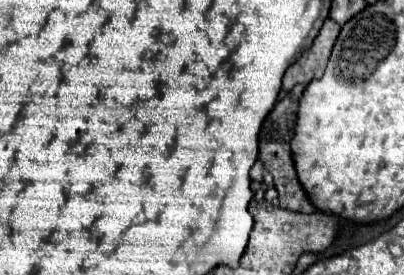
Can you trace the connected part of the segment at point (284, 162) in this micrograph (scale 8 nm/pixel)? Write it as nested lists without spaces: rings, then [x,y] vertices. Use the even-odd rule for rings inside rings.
[[[297,86],[295,90],[291,90],[283,100],[279,100],[275,104],[275,108],[269,112],[269,116],[265,118],[263,126],[261,126],[261,134],[259,134],[259,160],[263,162],[263,166],[271,172],[275,188],[279,192],[279,206],[287,208],[287,210],[295,210],[295,212],[315,212],[315,206],[309,202],[307,194],[303,192],[299,180],[297,180],[297,172],[293,166],[293,158],[291,158],[291,150],[289,150],[289,140],[293,138],[293,122],[295,122],[295,110],[299,106],[299,94],[301,94],[303,86]]]

